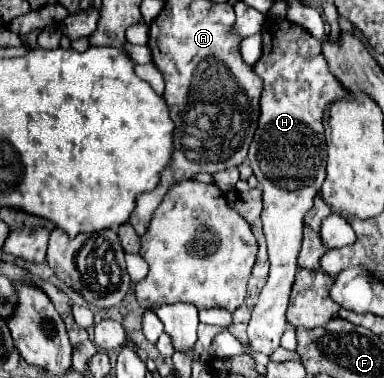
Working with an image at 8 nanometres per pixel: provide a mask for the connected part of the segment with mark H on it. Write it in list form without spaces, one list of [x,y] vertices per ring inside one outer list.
[[[266,16],[262,26],[262,60],[252,70],[262,78],[258,130],[248,150],[248,160],[258,178],[264,198],[262,226],[268,240],[270,276],[260,292],[248,324],[248,340],[252,350],[270,356],[288,326],[286,306],[296,274],[296,258],[302,244],[304,216],[314,204],[314,196],[326,178],[326,140],[322,114],[328,104],[344,98],[346,88],[328,70],[320,42],[280,16]]]

